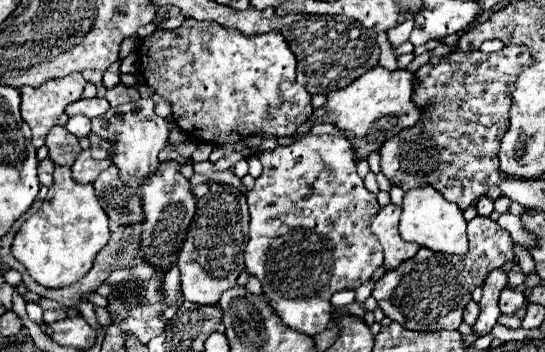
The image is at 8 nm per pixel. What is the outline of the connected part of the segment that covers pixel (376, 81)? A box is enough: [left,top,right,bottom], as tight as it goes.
[293,66,421,162]

